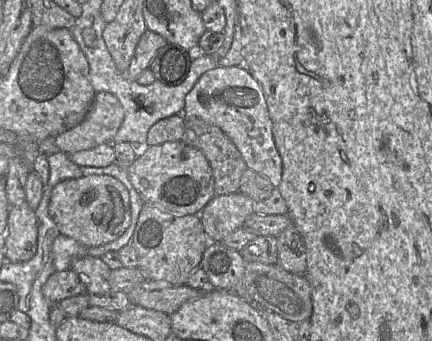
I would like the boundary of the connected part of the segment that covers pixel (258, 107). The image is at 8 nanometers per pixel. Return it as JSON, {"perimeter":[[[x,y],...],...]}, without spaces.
{"perimeter":[[[244,66],[216,67],[201,75],[192,90],[185,97],[182,115],[183,117],[195,116],[221,128],[236,145],[249,169],[265,176],[274,188],[280,185],[283,164],[275,145],[268,107],[261,86]]]}

